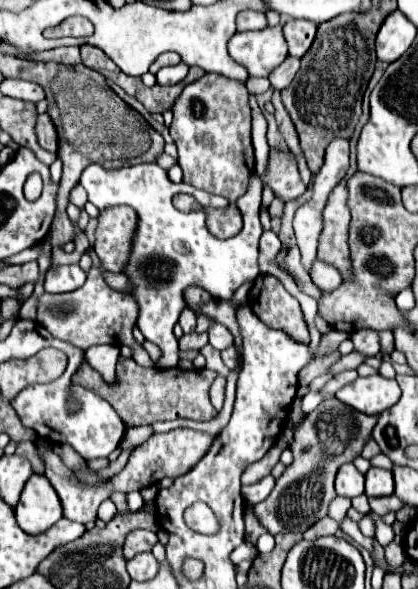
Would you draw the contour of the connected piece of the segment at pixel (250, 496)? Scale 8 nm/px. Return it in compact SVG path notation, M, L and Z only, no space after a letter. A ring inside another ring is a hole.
M264 476L264 478L262 478L260 482L256 482L256 484L242 486L242 496L244 496L246 504L254 506L254 504L266 500L268 494L272 492L272 488L274 488L274 478L272 478L272 476Z

